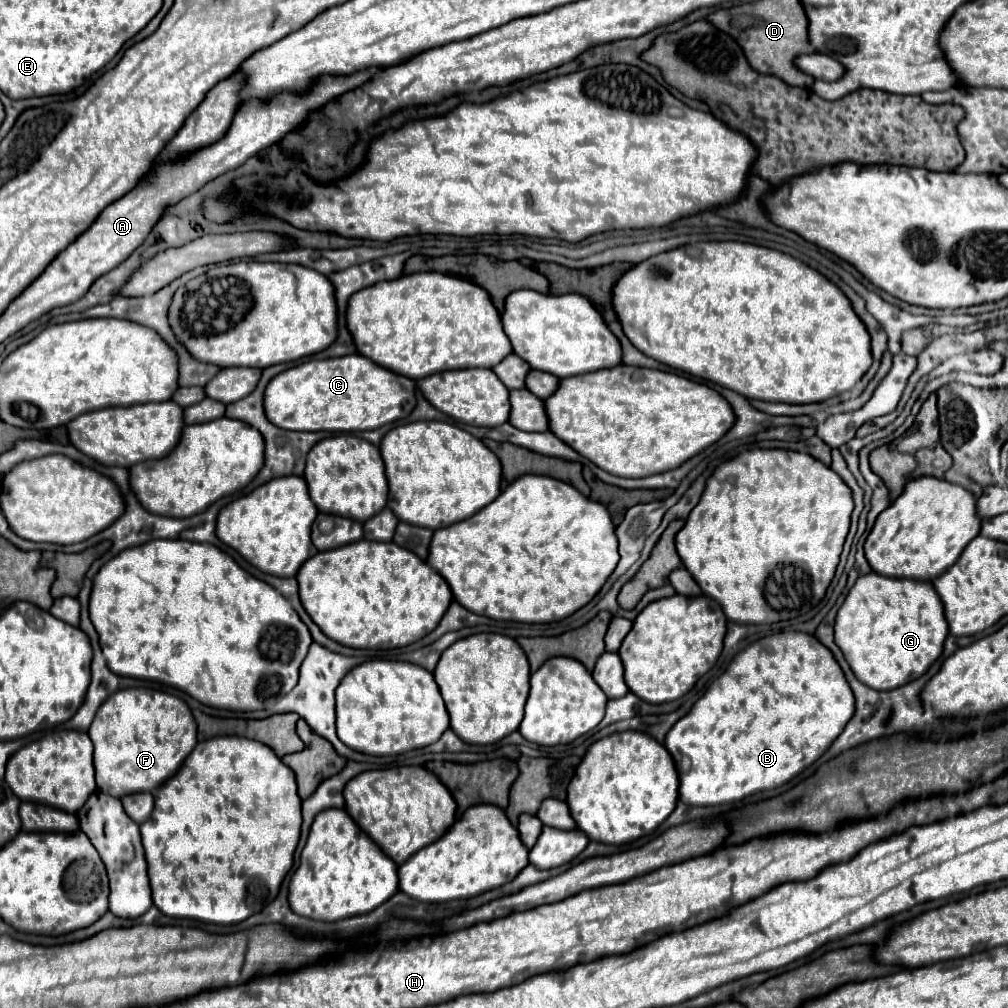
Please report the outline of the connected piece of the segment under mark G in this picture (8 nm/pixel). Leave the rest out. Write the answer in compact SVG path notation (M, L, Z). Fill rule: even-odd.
M877 573L861 575L855 581L835 621L835 643L845 653L845 659L849 661L857 679L871 689L895 689L897 685L919 679L941 655L947 633L949 627L943 617L943 605L931 581L889 579Z

